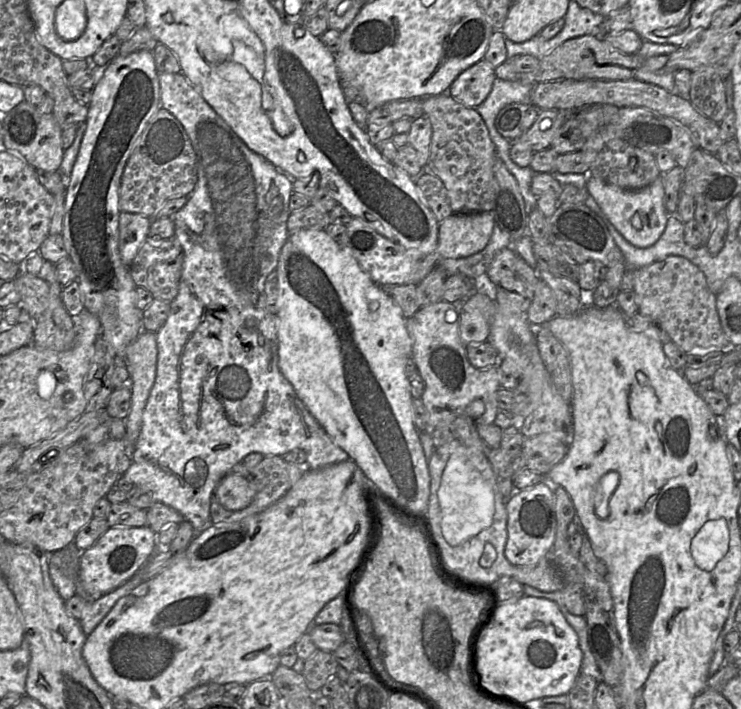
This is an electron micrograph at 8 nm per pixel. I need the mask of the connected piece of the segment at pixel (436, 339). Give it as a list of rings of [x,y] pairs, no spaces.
[[[440,300],[421,307],[412,317],[406,320],[407,330],[412,338],[412,359],[425,383],[421,397],[428,415],[428,429],[440,423],[452,423],[458,416],[469,416],[475,420],[476,426],[494,424],[499,411],[497,392],[501,388],[500,367],[476,368],[472,366],[466,355],[466,346],[459,335],[460,314],[453,303]]]

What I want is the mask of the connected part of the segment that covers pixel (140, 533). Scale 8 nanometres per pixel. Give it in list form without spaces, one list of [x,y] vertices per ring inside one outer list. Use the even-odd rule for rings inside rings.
[[[148,526],[110,527],[93,546],[81,552],[80,581],[90,598],[98,599],[130,580],[154,555],[156,535]]]

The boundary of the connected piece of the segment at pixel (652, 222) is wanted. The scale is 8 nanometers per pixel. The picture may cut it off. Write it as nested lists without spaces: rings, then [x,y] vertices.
[[[588,174],[585,186],[618,232],[632,245],[646,248],[653,245],[665,230],[669,214],[665,210],[662,175],[639,190],[624,190]]]

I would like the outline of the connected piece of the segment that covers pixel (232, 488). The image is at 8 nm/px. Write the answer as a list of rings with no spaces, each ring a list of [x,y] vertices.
[[[229,473],[217,485],[214,496],[225,509],[239,511],[249,506],[254,497],[254,489],[243,476]]]

